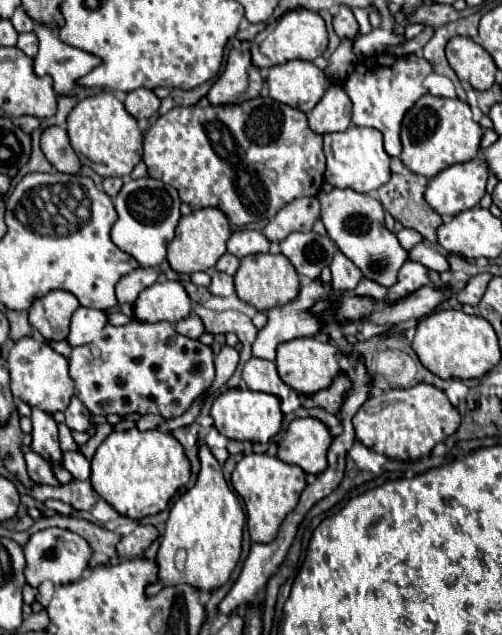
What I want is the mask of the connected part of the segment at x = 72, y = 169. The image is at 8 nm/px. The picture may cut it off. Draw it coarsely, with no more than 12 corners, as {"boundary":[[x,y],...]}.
{"boundary":[[49,126],[41,134],[45,158],[65,174],[81,170],[67,130]]}

